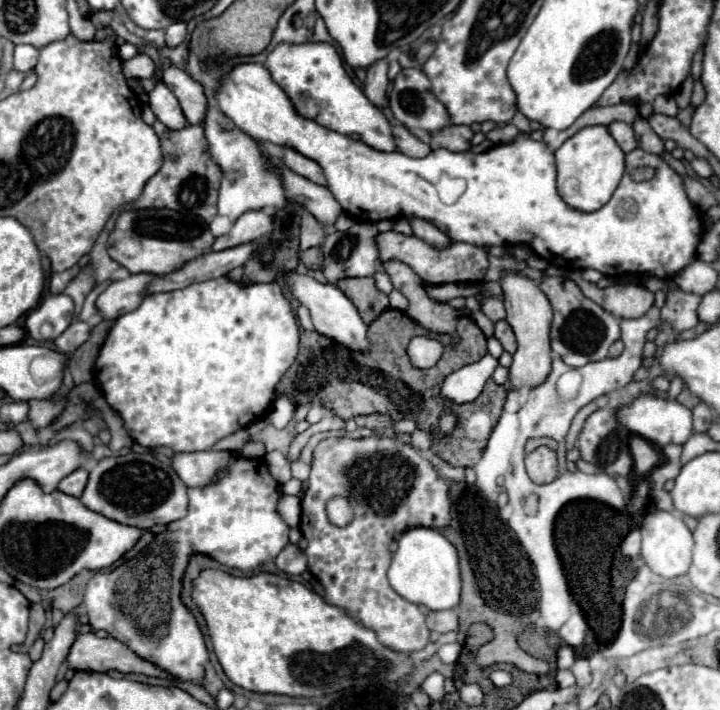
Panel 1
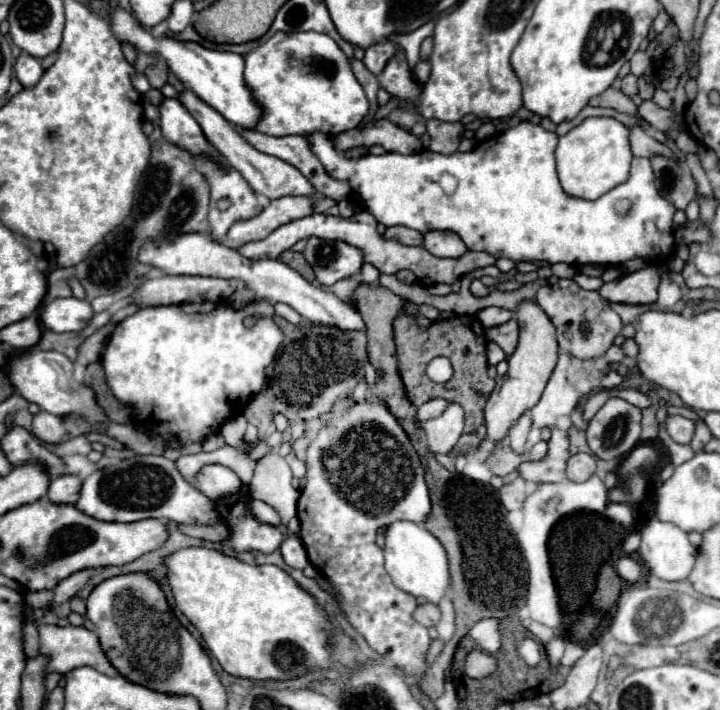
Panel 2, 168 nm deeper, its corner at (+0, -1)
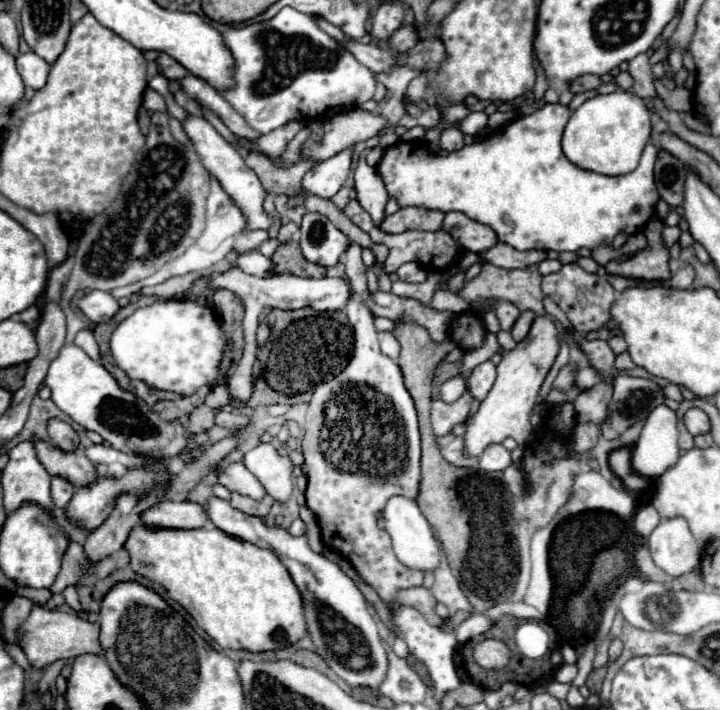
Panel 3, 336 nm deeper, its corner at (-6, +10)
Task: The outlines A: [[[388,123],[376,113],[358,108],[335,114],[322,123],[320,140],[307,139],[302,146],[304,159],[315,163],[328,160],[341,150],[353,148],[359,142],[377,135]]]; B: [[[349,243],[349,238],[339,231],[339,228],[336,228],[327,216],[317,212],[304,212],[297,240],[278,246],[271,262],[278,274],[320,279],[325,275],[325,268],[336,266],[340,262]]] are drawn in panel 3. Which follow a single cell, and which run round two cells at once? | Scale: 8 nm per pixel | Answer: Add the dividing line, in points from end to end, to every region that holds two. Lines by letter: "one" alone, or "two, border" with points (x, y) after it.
A: one
B: two, border (297, 240), (302, 255), (312, 263), (317, 263), (324, 268)

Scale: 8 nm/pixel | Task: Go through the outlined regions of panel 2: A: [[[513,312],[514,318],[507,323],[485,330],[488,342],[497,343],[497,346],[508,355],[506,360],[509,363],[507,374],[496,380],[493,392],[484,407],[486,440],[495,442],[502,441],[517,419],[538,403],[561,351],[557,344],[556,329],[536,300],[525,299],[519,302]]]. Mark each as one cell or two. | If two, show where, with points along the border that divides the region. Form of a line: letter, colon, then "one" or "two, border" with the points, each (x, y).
A: two, border (515, 317), (518, 338), (516, 346), (509, 356)

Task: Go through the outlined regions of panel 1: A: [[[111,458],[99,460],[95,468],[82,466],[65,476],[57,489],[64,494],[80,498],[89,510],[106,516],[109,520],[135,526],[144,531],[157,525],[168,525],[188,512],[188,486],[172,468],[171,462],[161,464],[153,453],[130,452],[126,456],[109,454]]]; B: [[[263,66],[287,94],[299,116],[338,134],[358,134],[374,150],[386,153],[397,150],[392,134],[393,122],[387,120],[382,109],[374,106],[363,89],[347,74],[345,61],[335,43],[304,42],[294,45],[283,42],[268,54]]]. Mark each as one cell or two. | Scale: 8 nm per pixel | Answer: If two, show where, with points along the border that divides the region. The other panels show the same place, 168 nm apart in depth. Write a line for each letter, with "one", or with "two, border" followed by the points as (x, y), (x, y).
A: two, border (89, 468), (87, 471), (88, 478), (80, 497)
B: one

